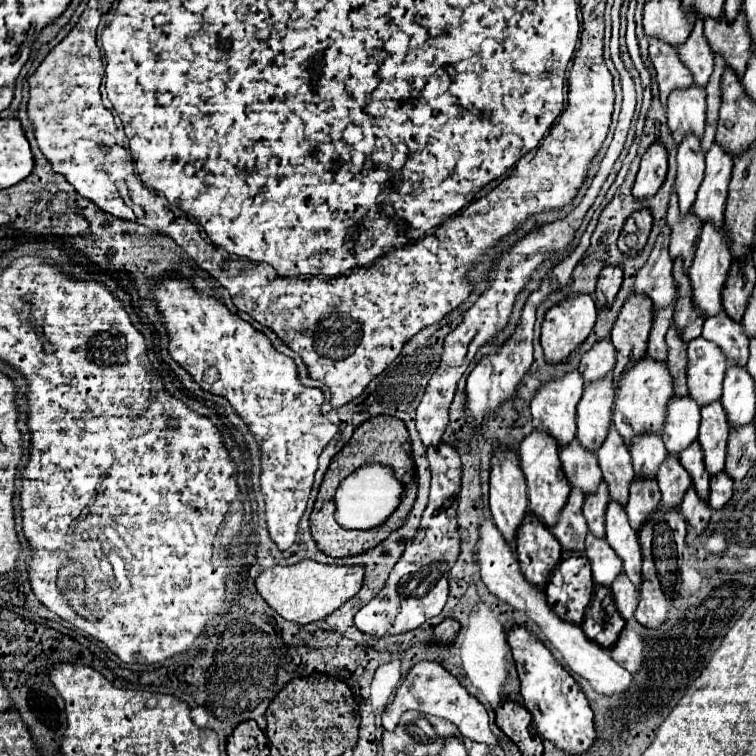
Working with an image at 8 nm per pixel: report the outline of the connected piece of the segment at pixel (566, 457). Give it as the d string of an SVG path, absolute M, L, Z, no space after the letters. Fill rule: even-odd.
M574 438L570 446L560 450L560 460L566 478L574 488L580 488L584 494L594 492L598 488L602 480L598 460L592 452L588 452L582 444L578 444L578 438Z

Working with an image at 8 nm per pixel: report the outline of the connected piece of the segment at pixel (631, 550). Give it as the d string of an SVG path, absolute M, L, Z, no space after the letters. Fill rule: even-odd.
M612 498L606 508L606 540L614 548L614 552L624 562L624 572L628 578L640 586L640 566L642 566L642 552L638 544L638 534L632 530L630 522L626 522L624 506L618 506Z

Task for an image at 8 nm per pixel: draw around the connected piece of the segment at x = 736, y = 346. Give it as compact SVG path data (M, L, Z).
M722 310L722 314L718 314L714 318L706 318L702 336L706 340L712 340L714 344L718 344L724 350L724 354L728 356L730 364L746 366L748 338L746 338L746 330L742 330L742 322L730 320L726 316L726 312Z

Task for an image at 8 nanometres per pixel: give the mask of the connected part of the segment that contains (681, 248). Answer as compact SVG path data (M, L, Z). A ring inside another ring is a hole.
M672 194L672 198L670 198L668 226L672 228L670 256L684 258L684 268L688 270L692 260L694 260L696 242L698 242L702 224L698 222L698 218L694 218L692 210L690 210L690 214L686 214L686 218L682 218L682 214L678 214L678 196L676 194Z

